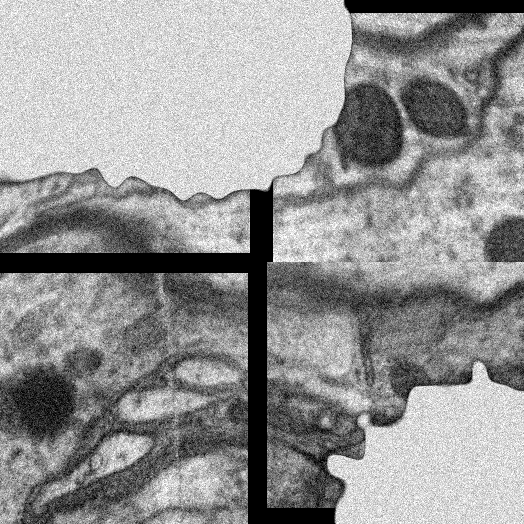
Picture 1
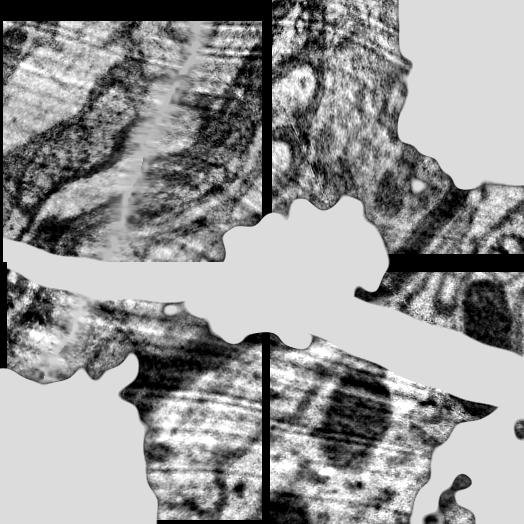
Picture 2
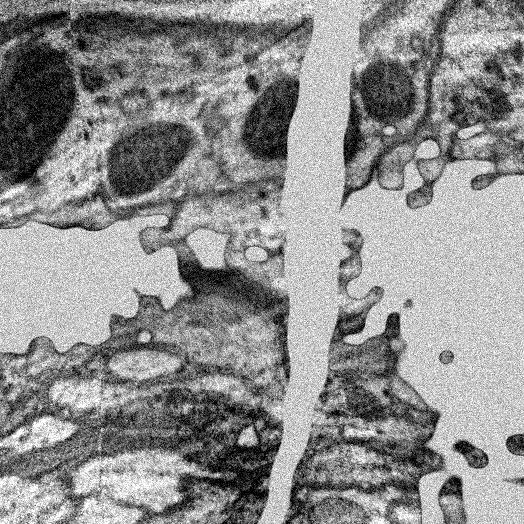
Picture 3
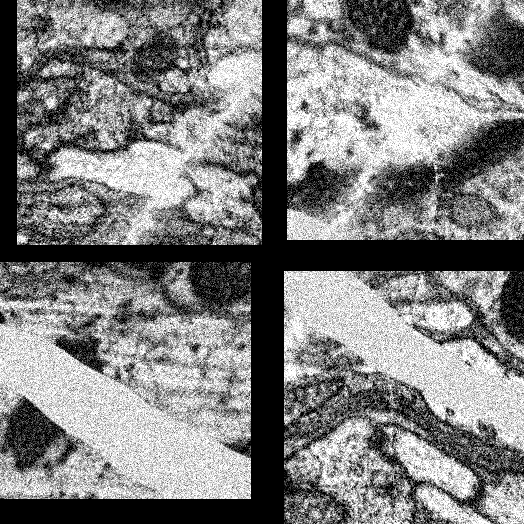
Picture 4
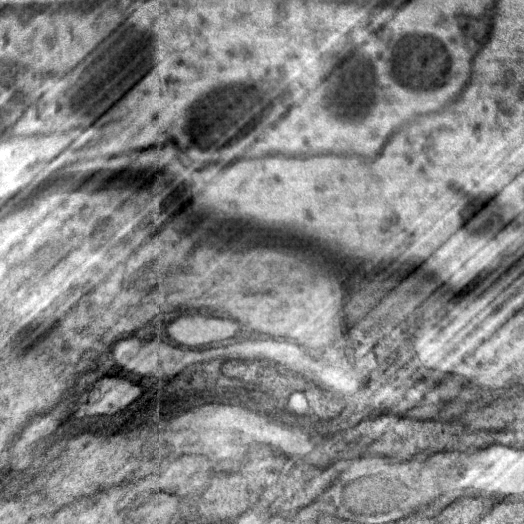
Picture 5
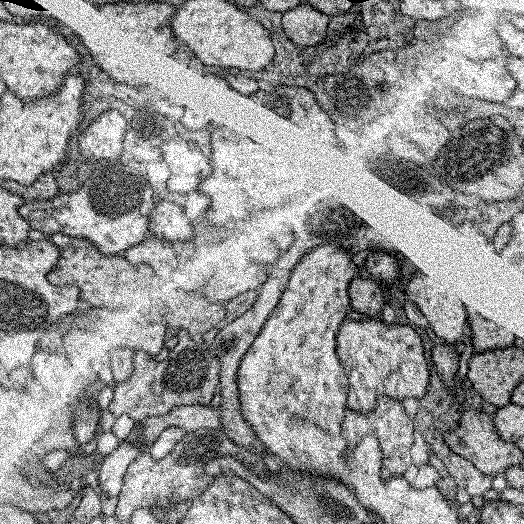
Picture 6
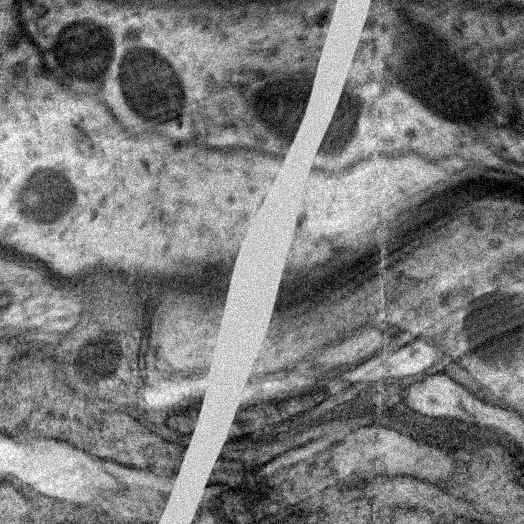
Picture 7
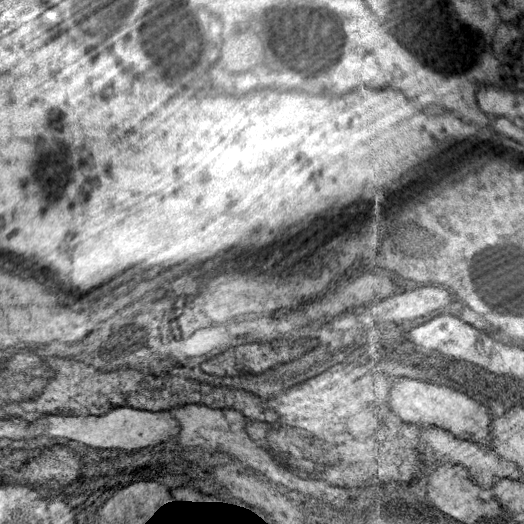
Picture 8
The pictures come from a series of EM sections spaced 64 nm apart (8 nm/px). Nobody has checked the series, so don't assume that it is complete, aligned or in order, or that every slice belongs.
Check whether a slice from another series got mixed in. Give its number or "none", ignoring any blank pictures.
6

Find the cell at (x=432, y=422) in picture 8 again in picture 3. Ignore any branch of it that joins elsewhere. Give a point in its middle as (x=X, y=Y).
(x=150, y=480)

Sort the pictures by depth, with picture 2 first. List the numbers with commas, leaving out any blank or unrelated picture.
2, 5, 3, 1, 7, 4, 8

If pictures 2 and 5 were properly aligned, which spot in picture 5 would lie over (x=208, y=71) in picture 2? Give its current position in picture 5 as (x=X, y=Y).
(x=159, y=452)

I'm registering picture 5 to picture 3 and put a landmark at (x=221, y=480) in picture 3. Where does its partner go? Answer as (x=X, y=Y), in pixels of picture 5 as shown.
(x=269, y=440)

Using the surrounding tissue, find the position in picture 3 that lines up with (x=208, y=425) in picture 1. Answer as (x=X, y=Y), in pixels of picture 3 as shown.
(x=138, y=421)

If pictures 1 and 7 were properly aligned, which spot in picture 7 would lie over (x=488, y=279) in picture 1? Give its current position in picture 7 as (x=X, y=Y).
(x=64, y=251)

